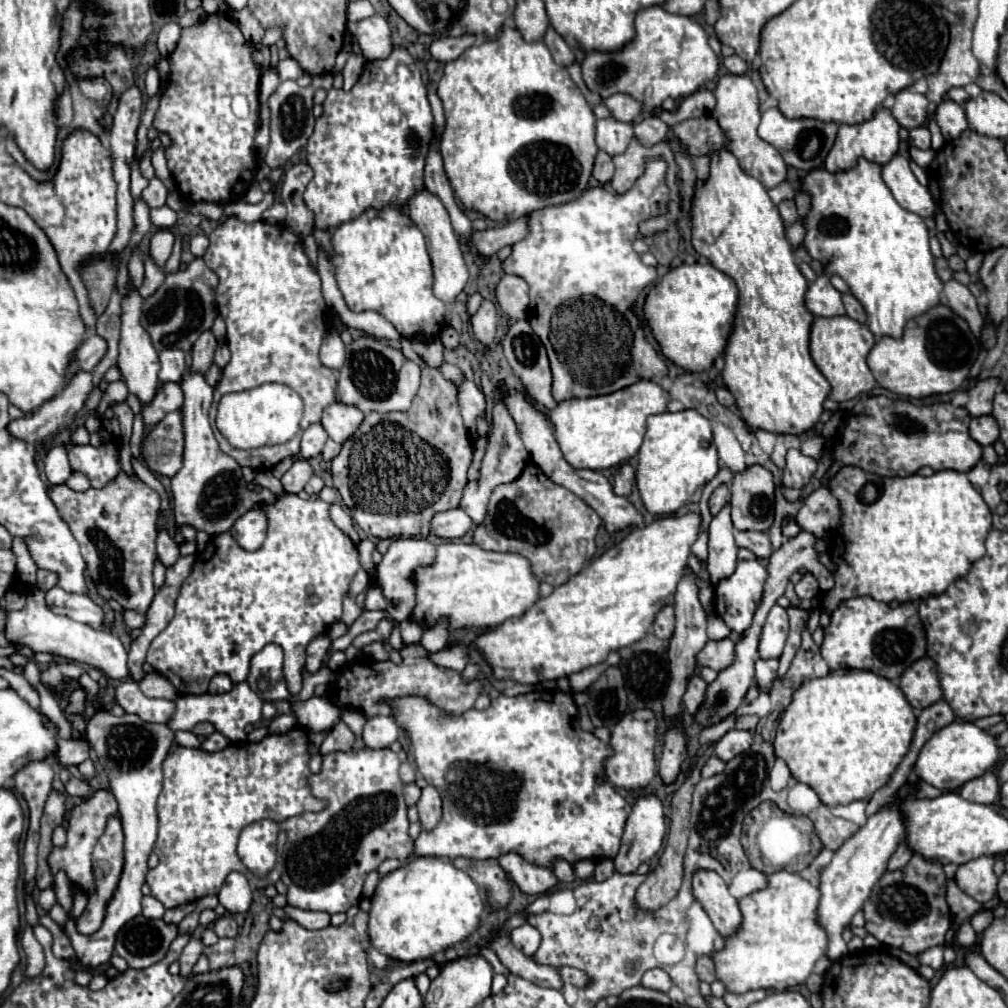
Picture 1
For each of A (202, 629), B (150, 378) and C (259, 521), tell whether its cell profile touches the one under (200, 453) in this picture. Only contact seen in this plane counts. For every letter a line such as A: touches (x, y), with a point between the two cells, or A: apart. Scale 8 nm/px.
A: touches (220, 533)
B: apart
C: touches (241, 514)

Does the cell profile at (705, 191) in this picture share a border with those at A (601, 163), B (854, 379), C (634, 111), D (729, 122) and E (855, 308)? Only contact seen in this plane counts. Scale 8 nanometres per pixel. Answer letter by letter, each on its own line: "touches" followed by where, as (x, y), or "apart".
A: apart
B: touches (814, 362)
C: apart
D: touches (744, 170)
E: apart

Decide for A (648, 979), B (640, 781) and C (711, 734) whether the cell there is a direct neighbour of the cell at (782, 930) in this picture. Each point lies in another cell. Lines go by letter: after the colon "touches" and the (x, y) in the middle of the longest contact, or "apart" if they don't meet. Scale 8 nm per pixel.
A: apart
B: apart
C: apart

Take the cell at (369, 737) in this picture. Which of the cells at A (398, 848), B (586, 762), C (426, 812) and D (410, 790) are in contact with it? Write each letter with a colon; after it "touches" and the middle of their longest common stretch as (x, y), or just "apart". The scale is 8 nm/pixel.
A: touches (374, 748)
B: touches (395, 723)
C: apart
D: apart

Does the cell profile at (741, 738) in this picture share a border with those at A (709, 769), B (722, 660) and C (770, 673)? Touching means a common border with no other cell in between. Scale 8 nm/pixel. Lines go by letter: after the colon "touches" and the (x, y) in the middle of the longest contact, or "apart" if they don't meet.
A: touches (718, 758)
B: apart
C: apart

